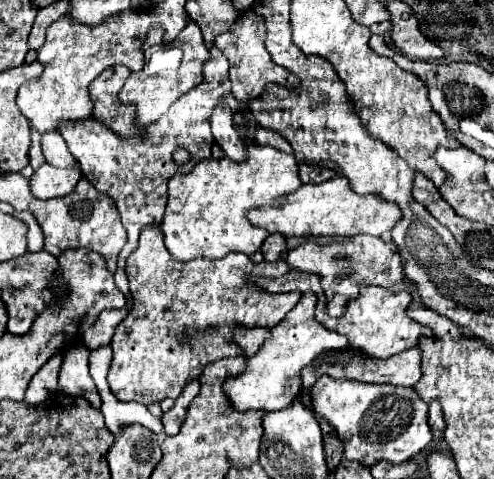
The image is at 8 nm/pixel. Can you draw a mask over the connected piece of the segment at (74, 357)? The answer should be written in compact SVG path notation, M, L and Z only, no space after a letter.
M74 345L64 353L64 365L60 369L58 389L66 395L78 395L88 399L96 409L100 409L100 393L88 373L90 351L84 345Z

